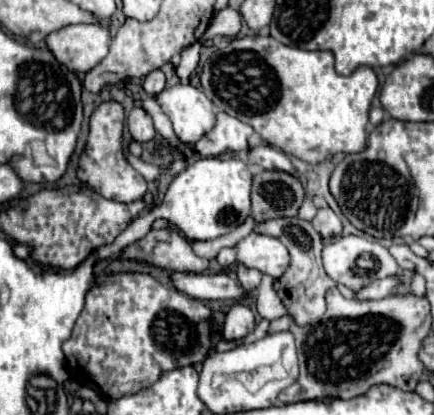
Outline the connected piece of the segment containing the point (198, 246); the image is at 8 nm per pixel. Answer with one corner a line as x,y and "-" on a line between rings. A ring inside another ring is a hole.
249,217
241,227
237,227
233,233
229,235
223,235
223,237
217,237
213,241
193,241
191,247
193,251
199,255
199,257
205,257
205,259
215,259
217,253
223,249
223,247
233,247
235,243
239,243
243,237
247,237
255,227
255,221

